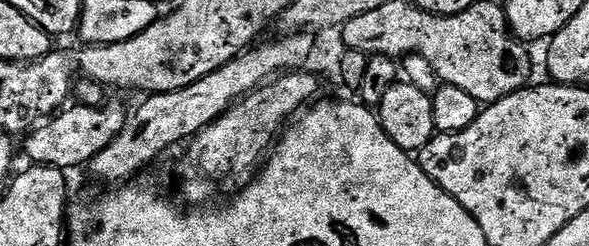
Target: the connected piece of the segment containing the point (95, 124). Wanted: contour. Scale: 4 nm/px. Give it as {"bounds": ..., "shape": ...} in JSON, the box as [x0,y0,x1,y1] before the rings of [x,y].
{"bounds":[25,103,128,168],"shape":[[[106,103],[103,107],[67,106],[53,117],[47,118],[41,125],[35,126],[25,136],[26,155],[31,164],[40,167],[85,168],[91,159],[95,159],[124,129],[128,118],[127,108],[118,103]]]}

